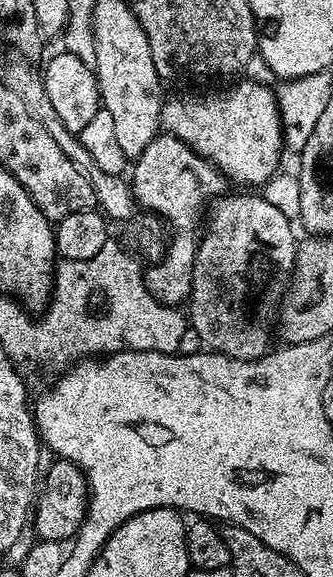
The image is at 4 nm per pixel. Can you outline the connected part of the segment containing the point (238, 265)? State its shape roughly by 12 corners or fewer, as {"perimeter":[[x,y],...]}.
{"perimeter":[[261,194],[212,201],[187,320],[233,360],[270,351],[297,265]]}

